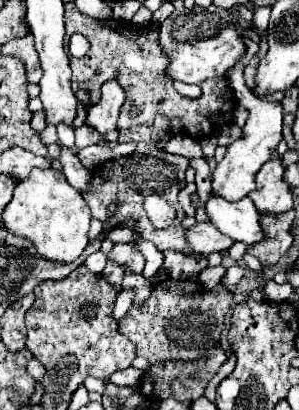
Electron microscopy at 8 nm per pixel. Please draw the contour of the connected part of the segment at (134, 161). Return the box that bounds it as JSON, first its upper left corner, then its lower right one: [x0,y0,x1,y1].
[82,113,191,254]

